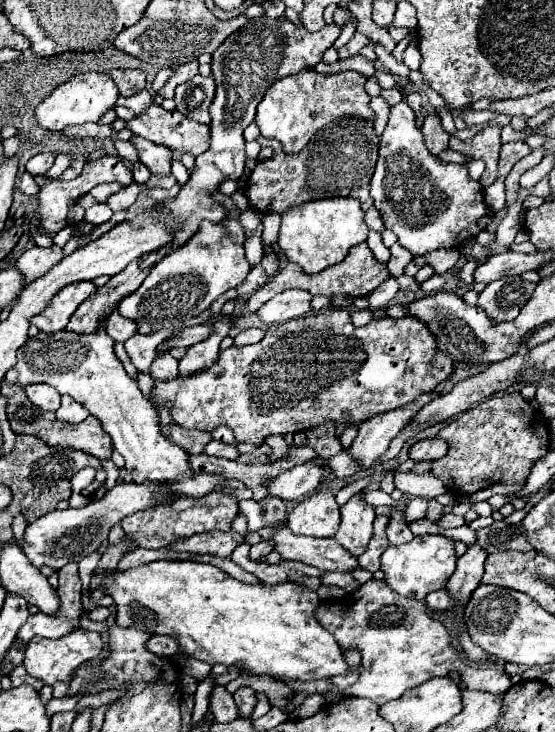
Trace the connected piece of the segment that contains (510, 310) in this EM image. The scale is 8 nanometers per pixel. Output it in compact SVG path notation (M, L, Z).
M507 276L487 284L479 294L477 304L487 312L493 322L515 320L521 308L527 304L535 290L533 282L525 282L521 276Z

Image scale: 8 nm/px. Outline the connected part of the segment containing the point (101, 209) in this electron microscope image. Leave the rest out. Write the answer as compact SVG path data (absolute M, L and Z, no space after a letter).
M95 204L89 210L85 210L85 218L83 220L93 224L93 226L97 226L97 224L103 224L105 220L109 220L111 216L113 216L113 212L111 212L111 208L107 204Z

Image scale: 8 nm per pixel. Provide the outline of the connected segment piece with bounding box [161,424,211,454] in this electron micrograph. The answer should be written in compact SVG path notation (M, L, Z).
M167 424L161 426L161 432L175 444L179 444L183 450L189 454L203 454L203 448L211 442L209 432L199 432L199 430L185 430L179 428L177 424Z

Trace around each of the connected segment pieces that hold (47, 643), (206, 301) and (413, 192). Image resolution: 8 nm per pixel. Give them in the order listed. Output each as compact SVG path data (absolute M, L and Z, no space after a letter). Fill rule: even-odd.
M83 628L59 638L59 640L49 640L49 638L41 638L41 636L35 636L29 640L27 644L27 650L25 650L25 660L23 660L23 666L27 668L27 674L43 680L47 686L55 684L55 682L69 682L71 674L83 664L83 662L89 662L89 660L95 660L99 654L101 654L101 648L103 648L103 640L97 632L87 632Z
M229 214L225 220L221 222L209 222L209 220L203 220L197 228L197 232L177 250L171 250L161 262L157 262L149 276L143 280L143 284L133 292L129 294L127 298L121 300L119 304L119 312L125 316L125 318L131 318L135 322L139 322L139 334L151 334L157 330L157 326L161 326L161 322L169 322L171 326L179 326L179 322L185 322L181 320L181 316L185 312L191 312L191 318L201 314L203 310L207 310L223 292L227 292L229 288L235 288L239 286L245 276L249 274L251 270L251 264L247 262L245 258L245 250L243 250L243 242L245 242L245 228L241 226L239 218L235 214Z
M405 98L389 110L389 124L381 134L379 160L371 178L371 196L385 222L385 228L395 232L398 243L414 257L429 254L433 250L457 248L462 242L475 238L495 218L495 212L485 204L483 188L479 182L469 178L465 164L445 164L425 148L423 134L415 128L415 112L409 108Z

